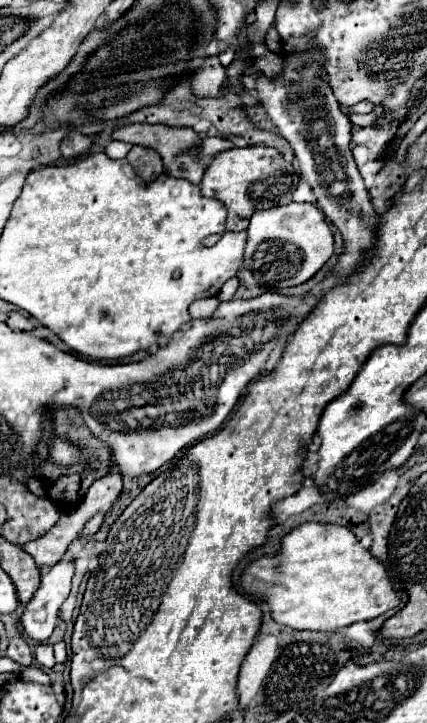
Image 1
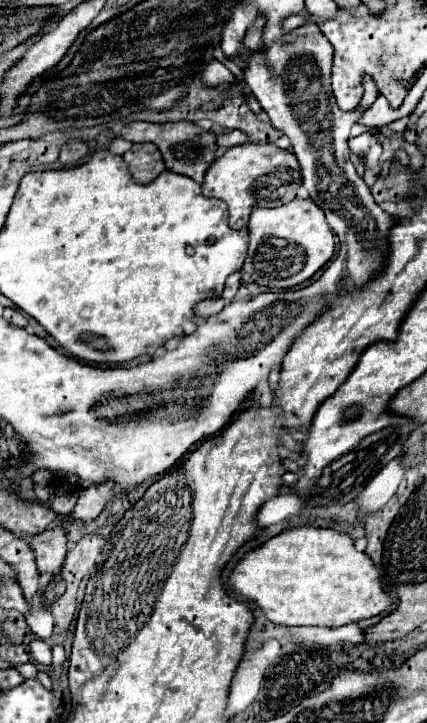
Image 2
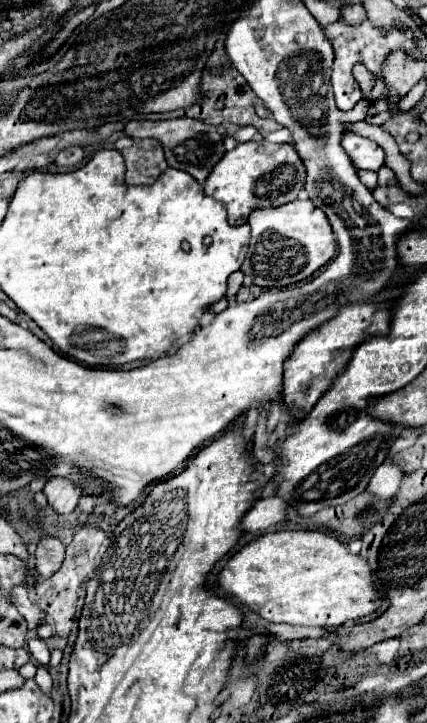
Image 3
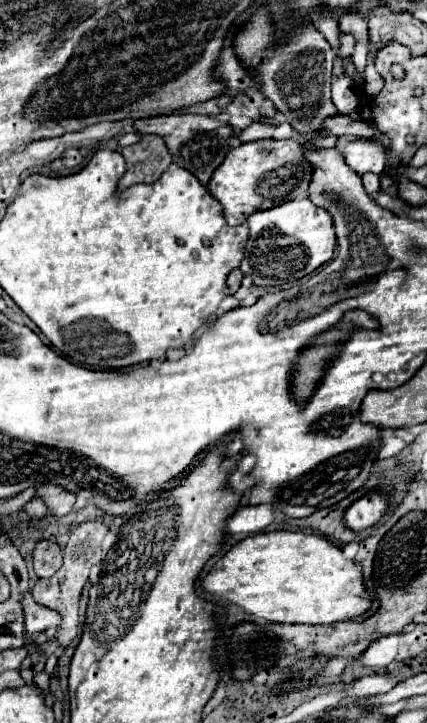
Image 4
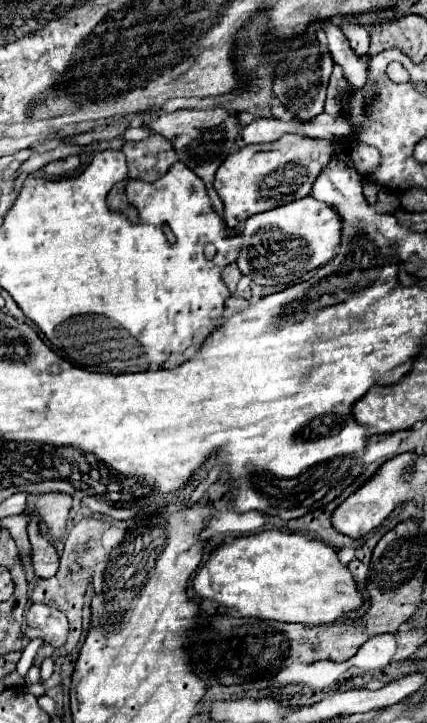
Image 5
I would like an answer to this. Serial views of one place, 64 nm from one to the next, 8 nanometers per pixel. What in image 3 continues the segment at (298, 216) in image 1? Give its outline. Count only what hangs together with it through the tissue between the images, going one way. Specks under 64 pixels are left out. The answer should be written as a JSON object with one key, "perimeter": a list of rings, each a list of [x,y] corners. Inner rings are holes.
{"perimeter":[[[294,200],[278,208],[256,210],[248,218],[248,224],[252,228],[252,236],[250,236],[248,256],[240,270],[246,276],[252,276],[256,286],[282,288],[306,280],[336,254],[336,238],[330,228],[330,222],[326,214],[310,200]],[[278,236],[296,242],[300,246],[278,246]]]}

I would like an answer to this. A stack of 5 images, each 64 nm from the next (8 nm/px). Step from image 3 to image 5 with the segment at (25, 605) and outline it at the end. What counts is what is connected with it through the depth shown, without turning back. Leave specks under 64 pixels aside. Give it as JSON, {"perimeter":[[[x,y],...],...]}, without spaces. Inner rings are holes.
{"perimeter":[[[32,604],[26,614],[24,636],[28,640],[40,638],[52,648],[62,650],[66,636],[68,636],[68,620],[56,608],[50,608],[44,604]]]}

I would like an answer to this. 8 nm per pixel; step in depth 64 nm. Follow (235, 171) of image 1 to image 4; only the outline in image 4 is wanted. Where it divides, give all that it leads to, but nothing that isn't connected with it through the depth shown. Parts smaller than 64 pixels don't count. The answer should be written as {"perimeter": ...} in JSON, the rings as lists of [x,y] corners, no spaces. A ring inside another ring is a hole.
{"perimeter":[[[294,138],[248,142],[224,158],[224,162],[216,168],[208,190],[224,206],[226,222],[230,226],[238,226],[258,210],[268,210],[306,194],[312,172],[312,164],[306,158],[302,142]]]}

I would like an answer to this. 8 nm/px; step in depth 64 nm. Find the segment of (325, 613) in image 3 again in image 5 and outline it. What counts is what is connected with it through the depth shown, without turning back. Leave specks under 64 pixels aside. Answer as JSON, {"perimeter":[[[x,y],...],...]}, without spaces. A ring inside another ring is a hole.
{"perimeter":[[[264,530],[220,544],[192,578],[194,594],[225,606],[230,616],[256,616],[262,620],[328,624],[356,610],[362,596],[348,568],[340,564],[334,548],[306,534]]]}

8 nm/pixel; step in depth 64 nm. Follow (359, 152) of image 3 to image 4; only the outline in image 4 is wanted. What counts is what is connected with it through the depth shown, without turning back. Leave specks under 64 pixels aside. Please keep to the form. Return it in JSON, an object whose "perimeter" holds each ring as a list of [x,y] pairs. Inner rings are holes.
{"perimeter":[[[344,136],[344,138],[338,138],[336,148],[340,150],[346,164],[354,172],[358,172],[358,174],[364,174],[364,172],[382,174],[382,170],[384,170],[384,150],[376,142],[360,140],[358,136]]]}

